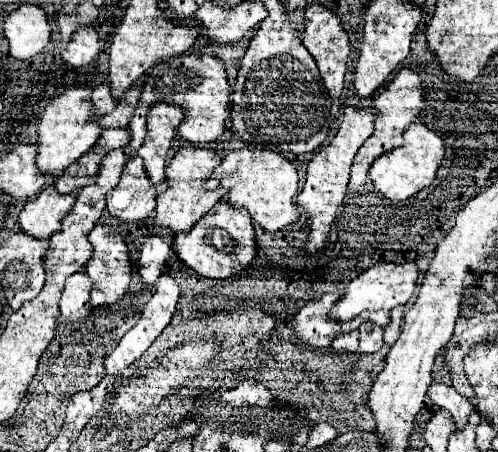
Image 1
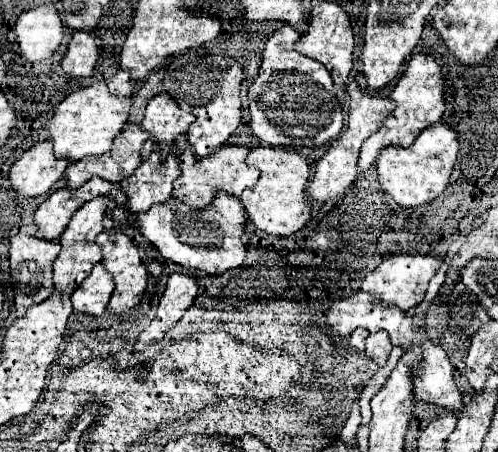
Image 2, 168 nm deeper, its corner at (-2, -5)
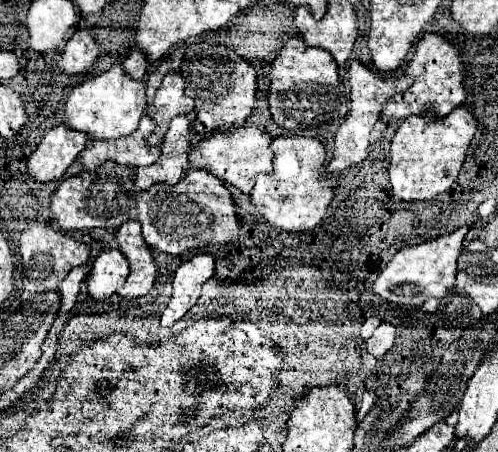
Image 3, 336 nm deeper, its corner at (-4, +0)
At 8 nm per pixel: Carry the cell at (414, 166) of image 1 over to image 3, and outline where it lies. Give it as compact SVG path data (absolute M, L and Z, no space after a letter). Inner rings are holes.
M459 106L449 116L435 118L433 112L423 116L409 116L399 124L391 144L389 178L393 192L401 200L431 200L453 186L465 162L467 148L477 130L475 114Z

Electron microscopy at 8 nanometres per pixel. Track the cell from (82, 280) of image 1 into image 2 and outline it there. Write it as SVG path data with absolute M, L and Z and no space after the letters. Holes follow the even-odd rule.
M97 263L89 277L73 291L73 295L83 295L83 301L91 301L91 315L103 315L109 295L113 291L113 279L109 279L109 273Z

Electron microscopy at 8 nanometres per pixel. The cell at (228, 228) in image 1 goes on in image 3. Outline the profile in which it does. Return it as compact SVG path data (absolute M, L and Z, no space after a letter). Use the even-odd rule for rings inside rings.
M107 160L91 172L65 178L51 198L51 212L63 230L87 230L87 228L119 228L127 220L143 224L143 238L157 252L187 254L193 248L207 244L227 244L237 240L239 222L235 204L229 190L219 178L207 170L187 172L179 186L157 184L149 190L135 190L135 168L121 166Z

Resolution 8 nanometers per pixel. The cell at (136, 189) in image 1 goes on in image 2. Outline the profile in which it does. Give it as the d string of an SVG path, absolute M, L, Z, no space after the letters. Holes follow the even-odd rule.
M155 147L149 159L143 161L133 175L125 177L119 183L127 195L125 209L131 213L145 213L151 209L151 205L165 203L171 197L175 179L179 174L177 157L171 155L171 159L161 163Z

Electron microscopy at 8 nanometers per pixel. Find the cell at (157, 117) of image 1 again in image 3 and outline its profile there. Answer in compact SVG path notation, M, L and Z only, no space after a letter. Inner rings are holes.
M169 72L163 78L161 88L157 90L153 102L147 106L147 114L157 122L157 126L163 130L168 129L171 118L179 114L191 114L193 112L193 98L183 94L185 80L181 72Z

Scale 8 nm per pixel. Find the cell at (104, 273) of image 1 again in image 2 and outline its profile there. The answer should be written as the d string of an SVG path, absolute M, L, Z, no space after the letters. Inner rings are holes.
M105 229L97 235L97 245L103 249L103 267L111 273L113 281L115 281L115 291L111 293L111 299L107 303L107 311L115 313L115 315L121 315L121 313L127 313L131 307L135 307L143 293L145 293L145 287L147 287L147 271L143 267L143 261L139 257L139 251L135 247L135 243L125 235L121 233L119 229Z

